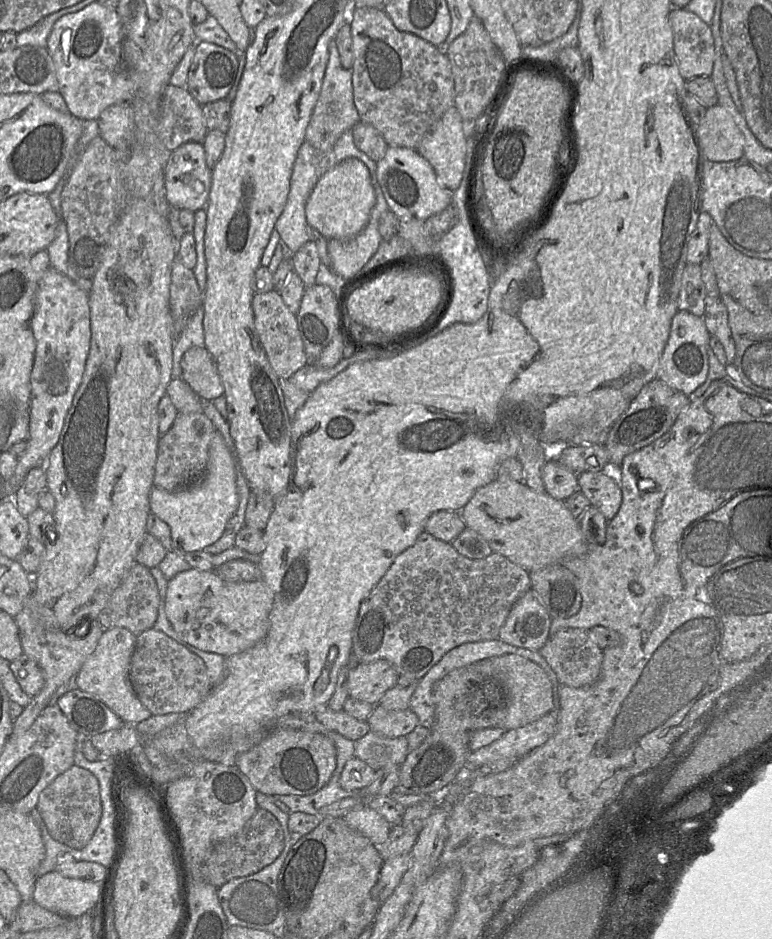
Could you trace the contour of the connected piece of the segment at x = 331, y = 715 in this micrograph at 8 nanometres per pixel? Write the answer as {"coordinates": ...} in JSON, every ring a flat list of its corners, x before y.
{"coordinates":[[327,705,320,706,320,711,315,716,317,721,328,730,337,732,352,741,359,740,370,731,366,721,357,720,343,710,333,711]]}

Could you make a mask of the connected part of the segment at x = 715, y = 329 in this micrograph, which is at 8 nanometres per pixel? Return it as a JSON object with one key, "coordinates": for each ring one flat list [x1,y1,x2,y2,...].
{"coordinates":[[706,297,703,320,710,336,715,336,722,344,726,354,727,365,733,365,736,353,735,343,728,323,727,308,720,297]]}

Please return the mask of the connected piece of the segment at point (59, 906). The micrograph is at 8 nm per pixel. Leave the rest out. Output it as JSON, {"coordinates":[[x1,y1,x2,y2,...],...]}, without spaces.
{"coordinates":[[52,871,37,879,33,900,52,912,79,918,94,911,101,892,101,883,68,878]]}

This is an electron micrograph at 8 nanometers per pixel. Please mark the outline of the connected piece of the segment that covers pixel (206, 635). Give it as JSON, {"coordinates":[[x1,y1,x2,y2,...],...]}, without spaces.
{"coordinates":[[191,568,168,580,165,613,175,632,185,642,199,650,227,657,253,647,266,636,272,605,273,592,261,579,230,582,218,576,214,570]]}

